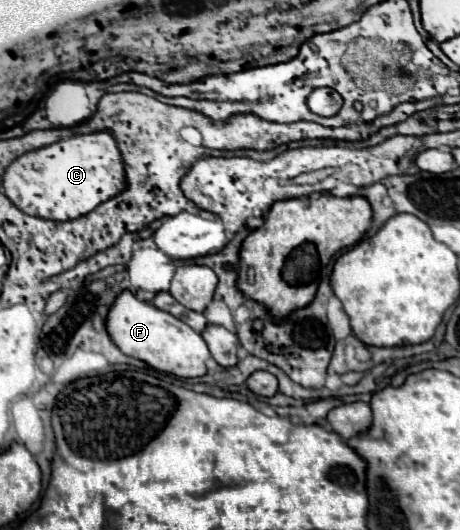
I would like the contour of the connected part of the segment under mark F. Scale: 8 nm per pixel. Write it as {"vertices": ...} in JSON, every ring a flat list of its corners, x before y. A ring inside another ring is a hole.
{"vertices":[[122,291,118,295,114,307,110,309,106,327,112,341,122,353,142,359,158,371,172,373,176,377,202,377,206,373,206,361,210,359,210,351,202,335,174,315,160,311,152,303,136,299,130,291]]}

